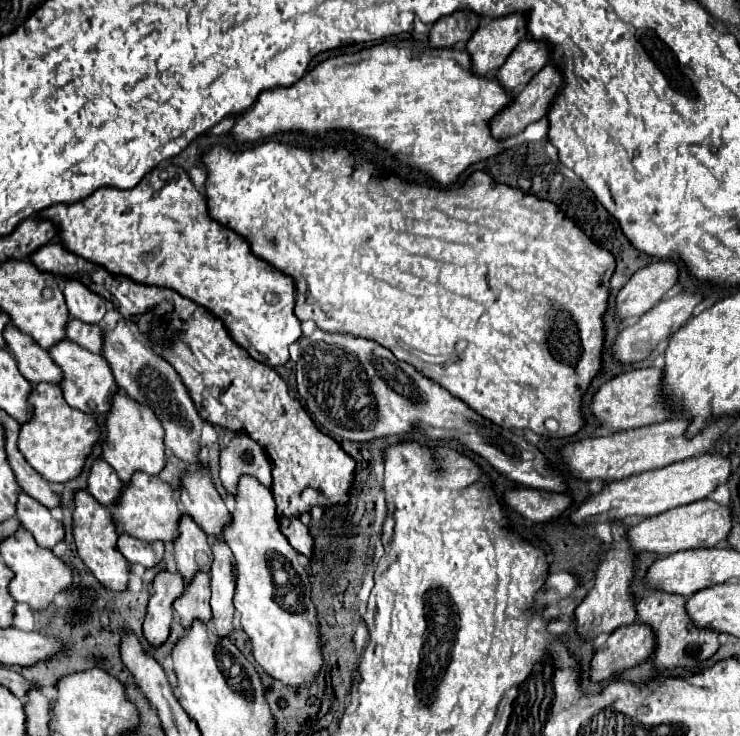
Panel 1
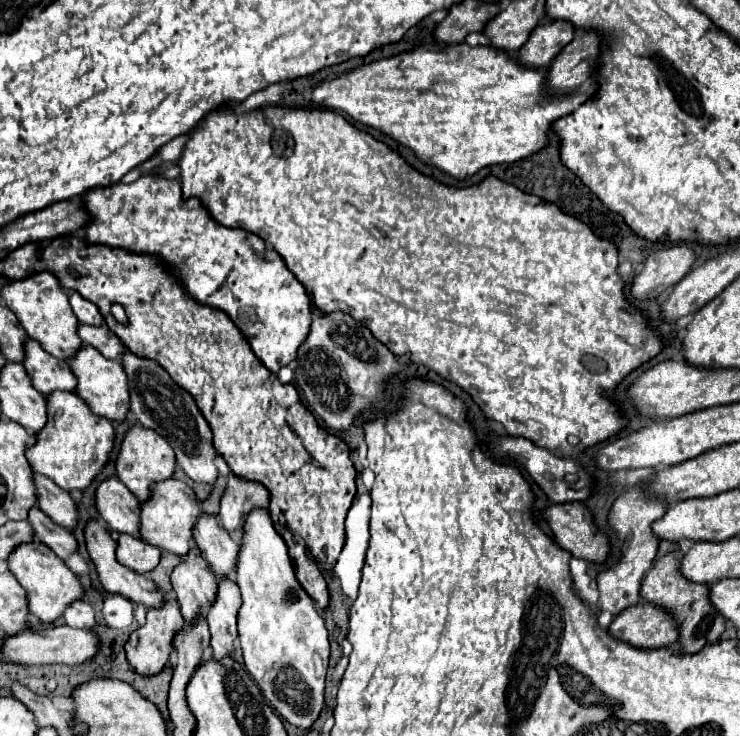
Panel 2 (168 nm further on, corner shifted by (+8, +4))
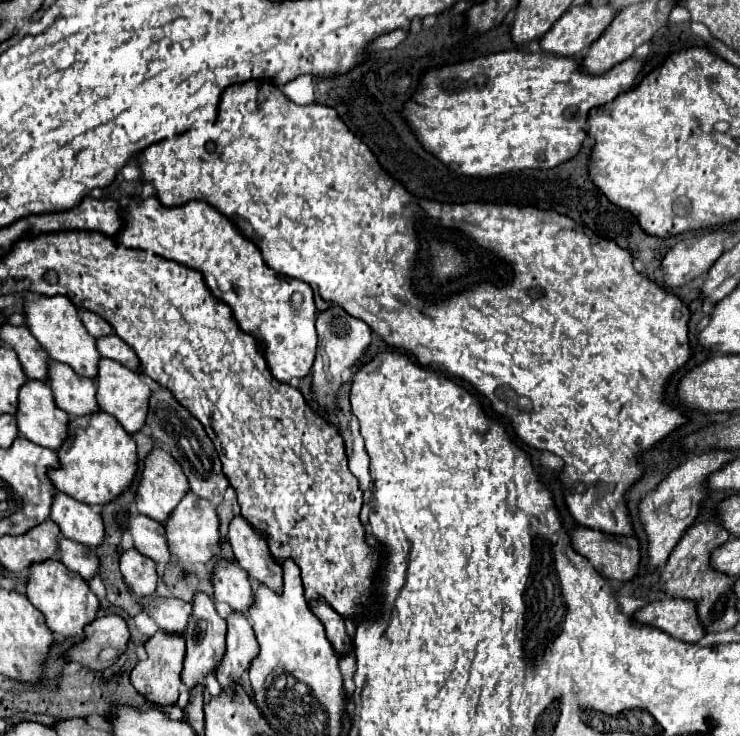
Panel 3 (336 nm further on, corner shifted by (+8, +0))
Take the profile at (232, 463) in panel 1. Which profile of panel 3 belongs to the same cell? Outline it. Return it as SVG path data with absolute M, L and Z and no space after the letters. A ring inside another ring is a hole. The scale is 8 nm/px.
M242 515L234 517L230 523L228 541L234 549L234 557L238 565L258 581L260 585L266 585L274 593L282 593L282 567L272 559L268 553L266 537L256 533L248 521L244 521Z

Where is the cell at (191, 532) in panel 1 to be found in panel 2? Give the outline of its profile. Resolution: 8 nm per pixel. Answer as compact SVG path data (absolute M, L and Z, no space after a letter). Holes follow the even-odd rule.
M194 545L188 555L182 557L182 563L174 567L170 581L184 617L196 617L196 609L208 611L208 601L212 601L212 593L216 593L218 579L210 565L206 565L198 545Z

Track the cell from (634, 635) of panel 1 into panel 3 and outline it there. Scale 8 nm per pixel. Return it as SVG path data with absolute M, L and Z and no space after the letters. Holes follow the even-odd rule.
M662 597L648 603L636 611L634 619L670 633L676 639L684 639L686 643L698 643L706 635L696 613L696 603L680 597Z

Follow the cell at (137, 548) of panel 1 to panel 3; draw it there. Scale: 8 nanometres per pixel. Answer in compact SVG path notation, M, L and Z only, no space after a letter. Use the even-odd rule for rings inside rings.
M136 549L124 551L120 559L120 571L122 571L124 583L130 587L130 591L136 597L154 595L158 573L156 573L156 563L150 557L142 555Z

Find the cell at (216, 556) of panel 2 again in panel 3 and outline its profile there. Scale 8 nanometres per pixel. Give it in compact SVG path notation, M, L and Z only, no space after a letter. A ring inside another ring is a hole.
M220 561L214 571L212 585L216 601L228 603L236 613L248 613L248 609L254 603L254 591L248 581L248 575L244 575L236 561Z

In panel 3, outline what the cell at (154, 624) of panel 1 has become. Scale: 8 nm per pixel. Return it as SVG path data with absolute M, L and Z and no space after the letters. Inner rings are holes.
M156 633L146 643L148 657L144 661L138 661L134 667L130 679L134 689L152 705L158 705L162 709L176 705L178 701L178 689L180 689L180 669L186 653L186 641L184 637L172 637L170 633Z

